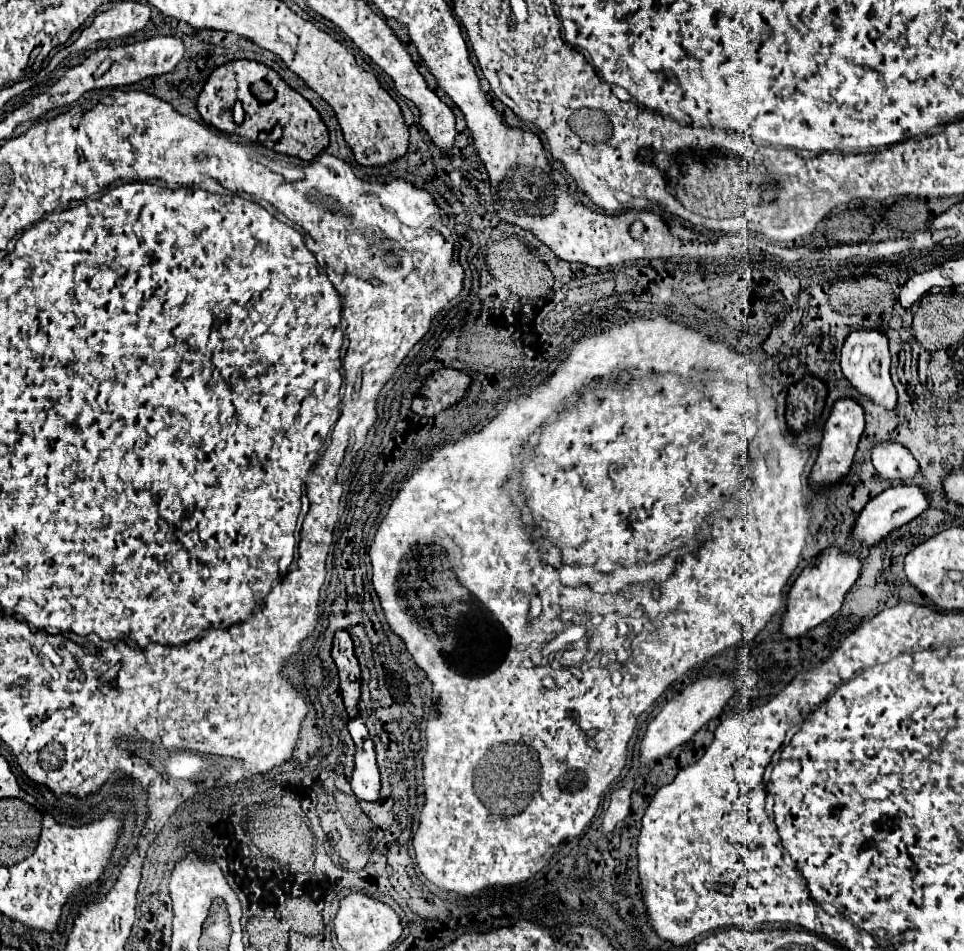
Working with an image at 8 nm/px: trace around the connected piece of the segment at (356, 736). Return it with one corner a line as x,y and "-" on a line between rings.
362,718
350,720
348,730
356,744
356,760
354,760
356,766
352,772
352,792
356,794
358,800
378,802
380,792
382,792
382,780
380,780
378,764
376,764
374,742
372,742

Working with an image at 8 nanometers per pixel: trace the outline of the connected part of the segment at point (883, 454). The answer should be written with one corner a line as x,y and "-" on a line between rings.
884,442
874,446
872,464
876,472
890,482
910,482
910,476
920,474
920,466
914,460
914,456
908,452
908,448
904,448
898,442

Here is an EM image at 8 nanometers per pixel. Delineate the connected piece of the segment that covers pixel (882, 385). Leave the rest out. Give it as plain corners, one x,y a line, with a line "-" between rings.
856,330
852,332
842,346
842,372
846,380
862,394
868,396
874,404
892,410
896,406
896,388
890,380
890,352
888,338
874,330

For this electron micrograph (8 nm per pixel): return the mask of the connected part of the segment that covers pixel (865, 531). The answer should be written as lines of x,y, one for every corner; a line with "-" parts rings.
892,486
892,488
884,490
882,494
878,494
876,498
872,498
864,506
860,516
856,518
856,524
850,532
850,538
858,540
866,548
872,548
876,544
880,544
890,532
908,524
916,516
920,516
926,508
928,508
928,500
926,500
926,494
922,488
918,488
918,486

